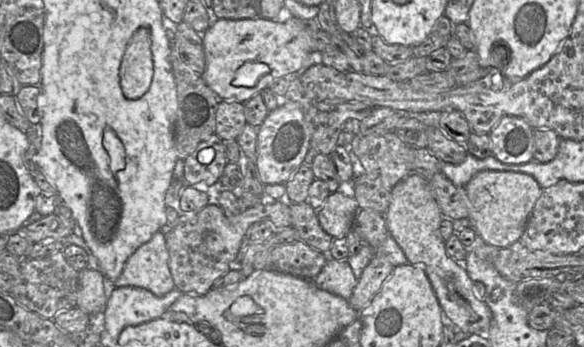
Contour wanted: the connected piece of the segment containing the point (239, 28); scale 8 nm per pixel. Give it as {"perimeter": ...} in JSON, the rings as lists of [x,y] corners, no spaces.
{"perimeter":[[[256,17],[253,19],[218,19],[203,33],[205,52],[204,82],[223,100],[246,102],[261,93],[275,79],[299,75],[309,66],[320,63],[321,52],[312,52],[305,21],[292,17],[284,23]]]}

